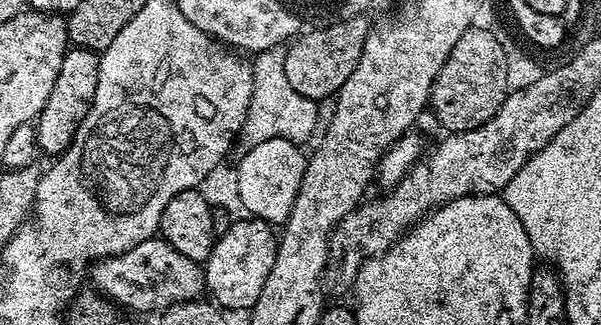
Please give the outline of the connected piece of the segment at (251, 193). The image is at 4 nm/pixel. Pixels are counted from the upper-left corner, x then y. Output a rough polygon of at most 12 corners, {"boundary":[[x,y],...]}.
{"boundary":[[286,138],[244,151],[239,196],[252,217],[284,225],[307,156]]}

